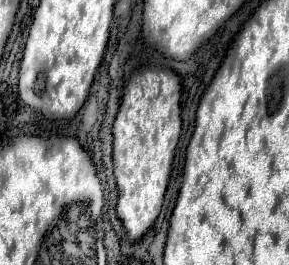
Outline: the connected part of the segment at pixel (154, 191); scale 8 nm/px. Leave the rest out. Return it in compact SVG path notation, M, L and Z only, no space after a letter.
M140 68L129 79L113 123L113 173L117 179L117 215L129 239L141 239L157 221L169 185L175 147L181 137L181 85L173 71Z

